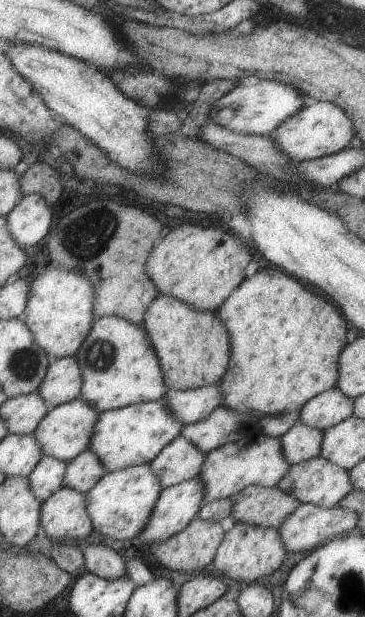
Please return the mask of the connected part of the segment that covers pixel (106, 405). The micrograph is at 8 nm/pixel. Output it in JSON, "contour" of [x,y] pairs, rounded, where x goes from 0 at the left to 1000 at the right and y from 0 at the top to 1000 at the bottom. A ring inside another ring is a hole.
{"contour":[[[288,512],[260,517],[252,536],[225,556],[205,582],[211,582],[225,605],[219,643],[268,668],[318,665],[381,652],[441,648],[460,632],[430,574],[395,528],[370,527],[321,512]]]}

